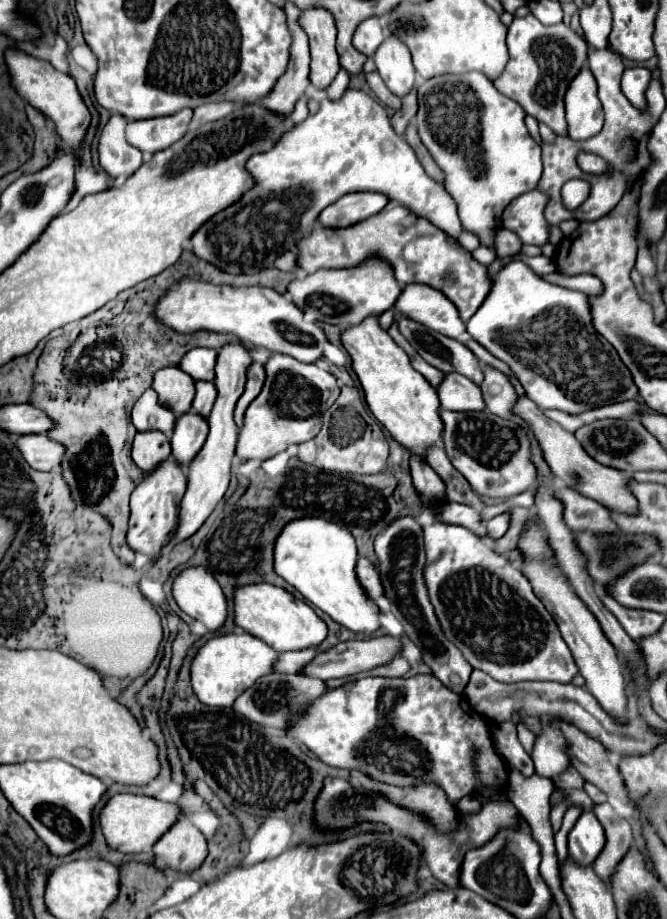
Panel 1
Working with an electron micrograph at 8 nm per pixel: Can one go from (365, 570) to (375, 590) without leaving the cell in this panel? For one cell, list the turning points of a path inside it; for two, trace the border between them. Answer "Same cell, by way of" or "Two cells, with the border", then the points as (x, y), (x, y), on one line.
Same cell, by way of (374, 580)

